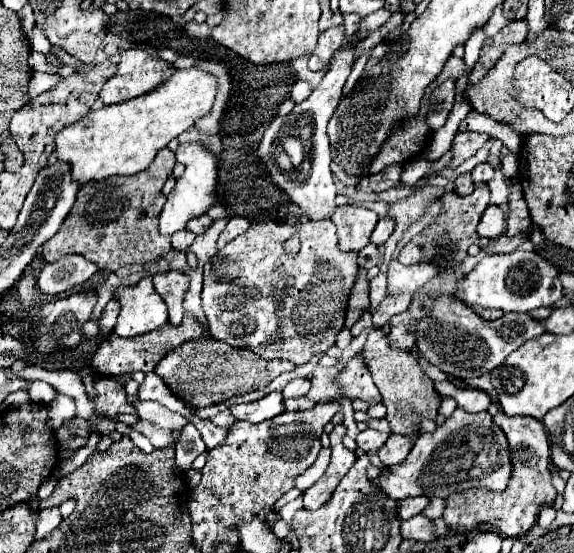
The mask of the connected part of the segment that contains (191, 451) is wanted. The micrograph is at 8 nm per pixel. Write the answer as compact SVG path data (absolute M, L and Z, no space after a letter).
M188 423L180 431L180 437L176 441L176 465L188 471L192 467L192 461L204 451L206 451L206 445L200 437L200 431L192 423Z

